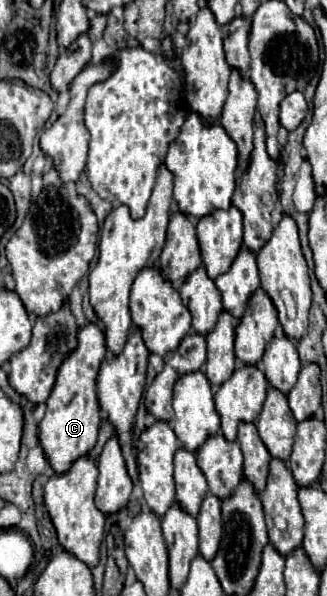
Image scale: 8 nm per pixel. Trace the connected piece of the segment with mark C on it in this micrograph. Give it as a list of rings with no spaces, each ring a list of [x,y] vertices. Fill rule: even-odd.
[[[89,324],[79,330],[77,338],[79,346],[61,364],[61,370],[57,372],[57,382],[47,400],[47,412],[39,424],[39,444],[55,474],[63,474],[77,458],[87,456],[93,450],[93,446],[97,444],[97,430],[101,422],[95,380],[99,366],[107,354],[105,336],[97,324]]]

